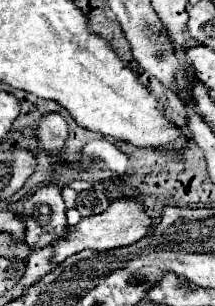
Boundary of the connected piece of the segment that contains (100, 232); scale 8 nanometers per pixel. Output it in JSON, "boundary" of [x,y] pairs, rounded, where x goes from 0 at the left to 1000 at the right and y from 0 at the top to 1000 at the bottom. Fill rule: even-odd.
{"boundary":[[[563,644],[563,650],[535,650],[498,690],[460,696],[460,703],[423,703],[423,709],[395,709],[377,716],[349,742],[321,742],[302,755],[302,775],[265,781],[237,814],[247,814],[247,840],[237,840],[237,859],[284,859],[302,853],[330,827],[367,827],[377,814],[442,814],[442,820],[516,820],[516,814],[544,814],[544,807],[581,807],[581,801],[609,801],[609,794],[637,794],[656,775],[684,768],[684,742],[702,735],[702,709],[674,696],[674,676],[591,650],[591,644]]]}

